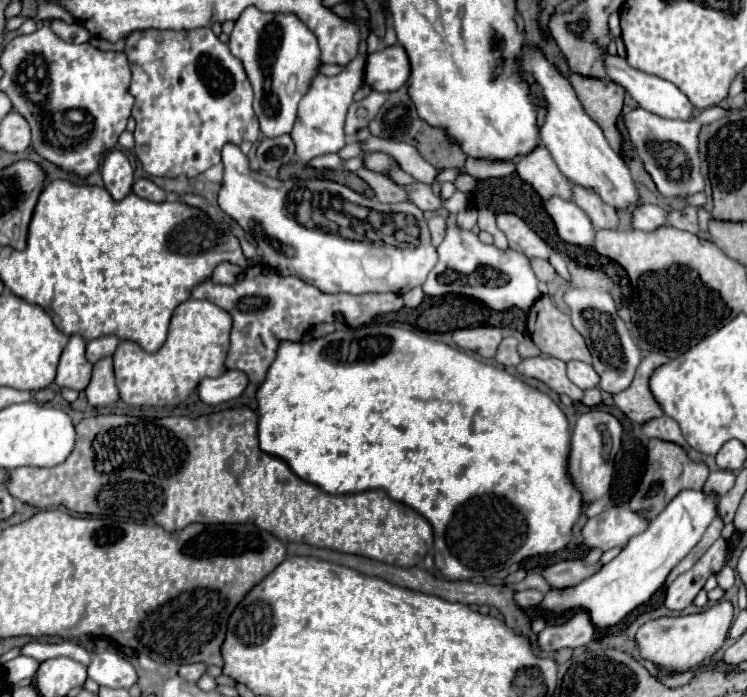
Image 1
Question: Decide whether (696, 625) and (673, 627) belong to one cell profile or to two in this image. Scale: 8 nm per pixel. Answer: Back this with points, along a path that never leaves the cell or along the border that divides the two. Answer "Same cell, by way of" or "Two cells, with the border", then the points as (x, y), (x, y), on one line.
Same cell, by way of (683, 620)

